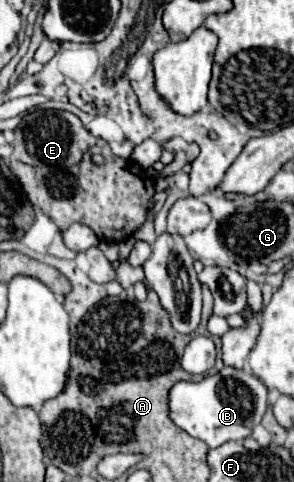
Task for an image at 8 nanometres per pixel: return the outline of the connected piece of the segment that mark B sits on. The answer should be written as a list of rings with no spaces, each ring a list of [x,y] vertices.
[[[226,366],[218,374],[206,376],[200,382],[176,382],[168,392],[168,414],[178,428],[204,440],[208,448],[216,448],[228,440],[242,442],[248,438],[268,408],[266,398],[268,390],[260,380],[256,380],[256,376]]]

